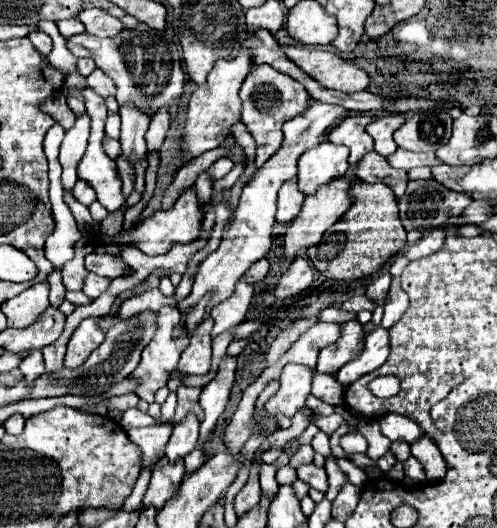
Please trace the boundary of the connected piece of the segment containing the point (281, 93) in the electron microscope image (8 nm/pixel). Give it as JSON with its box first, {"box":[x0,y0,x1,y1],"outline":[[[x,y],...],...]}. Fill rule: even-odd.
{"box":[240,64,310,168],"outline":[[[260,64],[256,66],[256,72],[248,74],[240,90],[240,98],[242,98],[242,122],[246,124],[248,132],[256,140],[256,148],[258,148],[256,166],[260,168],[282,146],[282,124],[306,112],[310,96],[304,90],[304,86],[294,78],[290,78],[288,74],[282,74],[268,64]]]}

